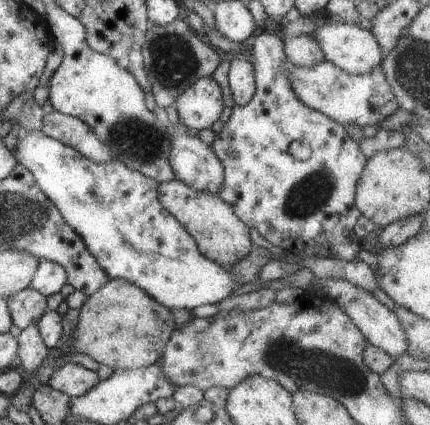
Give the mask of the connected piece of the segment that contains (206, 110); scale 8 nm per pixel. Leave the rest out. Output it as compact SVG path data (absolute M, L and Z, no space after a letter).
M212 76L195 80L174 102L180 122L197 132L210 128L223 112L221 88Z

